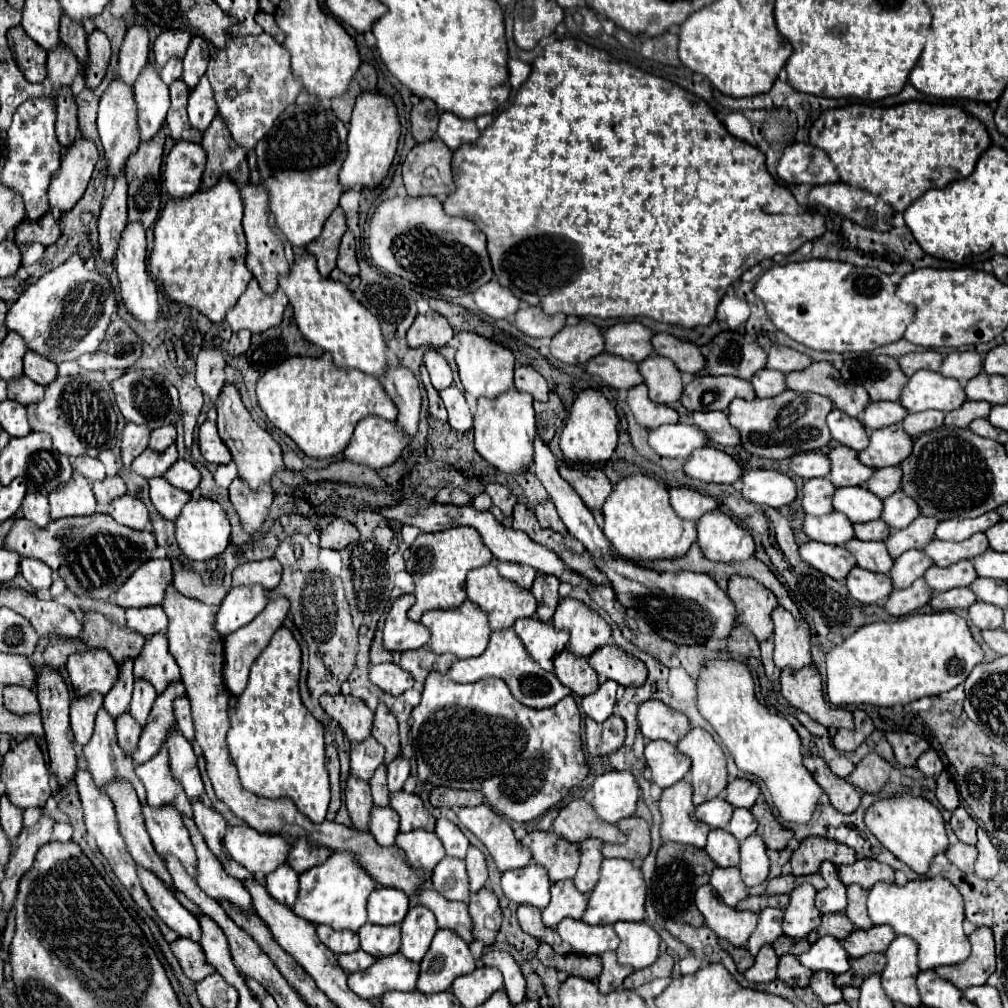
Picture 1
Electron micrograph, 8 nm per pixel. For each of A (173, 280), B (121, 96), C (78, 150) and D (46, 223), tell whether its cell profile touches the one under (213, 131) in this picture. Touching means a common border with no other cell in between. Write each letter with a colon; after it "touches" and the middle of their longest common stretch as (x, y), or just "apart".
A: touches (219, 180)
B: apart
C: apart
D: apart

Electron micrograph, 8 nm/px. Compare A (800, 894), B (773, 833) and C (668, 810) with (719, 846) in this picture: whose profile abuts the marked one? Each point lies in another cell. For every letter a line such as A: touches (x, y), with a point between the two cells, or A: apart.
A: apart
B: apart
C: touches (706, 838)

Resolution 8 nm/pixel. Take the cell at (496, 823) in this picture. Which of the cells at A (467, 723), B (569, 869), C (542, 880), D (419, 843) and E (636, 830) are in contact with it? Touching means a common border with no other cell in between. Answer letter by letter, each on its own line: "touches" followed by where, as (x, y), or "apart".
A: touches (496, 811)
B: touches (528, 848)
C: touches (518, 867)
D: apart
E: apart

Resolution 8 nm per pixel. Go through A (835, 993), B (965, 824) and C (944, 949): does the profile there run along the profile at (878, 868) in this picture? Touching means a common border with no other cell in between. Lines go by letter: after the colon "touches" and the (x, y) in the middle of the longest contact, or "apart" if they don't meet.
A: apart
B: apart
C: touches (880, 881)

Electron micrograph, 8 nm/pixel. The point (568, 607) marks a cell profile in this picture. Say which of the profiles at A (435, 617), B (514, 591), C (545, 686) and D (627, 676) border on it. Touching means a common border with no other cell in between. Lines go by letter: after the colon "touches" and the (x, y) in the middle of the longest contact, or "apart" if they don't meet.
A: apart
B: apart
C: apart
D: touches (599, 648)

